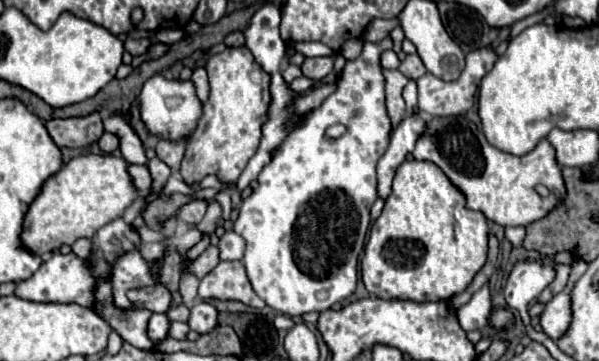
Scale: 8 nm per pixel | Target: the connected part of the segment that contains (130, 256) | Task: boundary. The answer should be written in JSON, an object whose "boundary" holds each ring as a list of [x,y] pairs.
{"boundary":[[[129,250],[121,254],[109,274],[109,282],[113,288],[113,304],[121,310],[133,308],[133,304],[127,298],[127,292],[159,284],[161,272],[155,274],[153,270],[155,270],[155,260],[153,262],[145,260],[139,250]]]}

